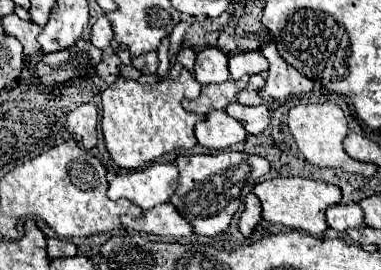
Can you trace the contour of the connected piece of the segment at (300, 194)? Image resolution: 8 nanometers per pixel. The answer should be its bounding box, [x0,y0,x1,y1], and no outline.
[253,177,341,237]

